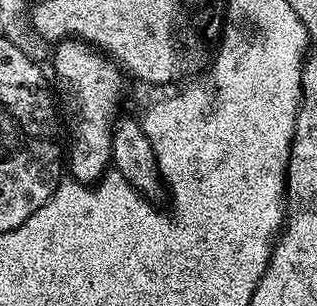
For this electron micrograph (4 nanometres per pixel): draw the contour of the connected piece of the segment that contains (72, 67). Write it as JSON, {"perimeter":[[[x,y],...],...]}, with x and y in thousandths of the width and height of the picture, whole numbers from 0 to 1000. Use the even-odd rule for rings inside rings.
{"perimeter":[[[215,127],[183,137],[170,160],[174,252],[224,314],[224,359],[211,369],[224,392],[218,565],[240,592],[297,598],[350,539],[350,425],[375,369],[375,327],[388,317],[394,242],[347,186],[262,134]]]}

